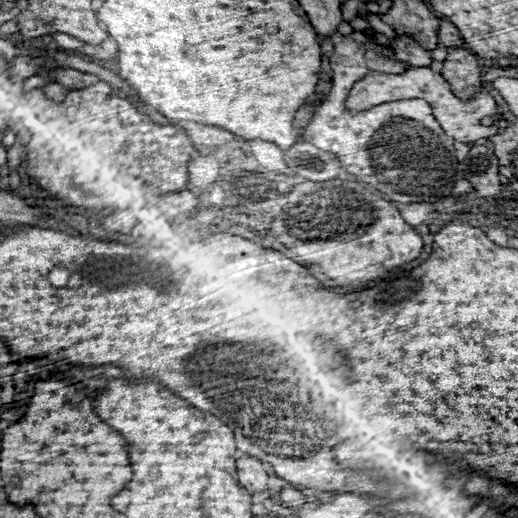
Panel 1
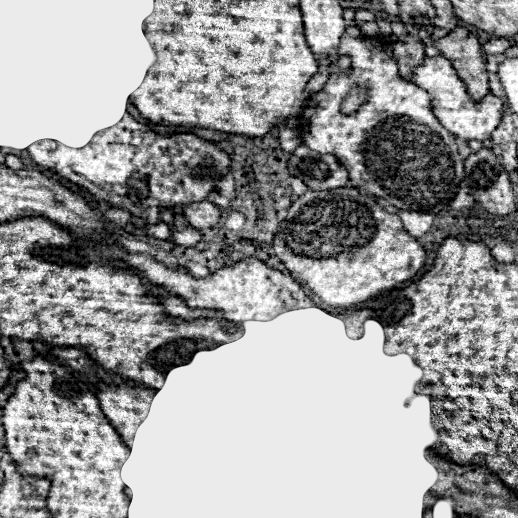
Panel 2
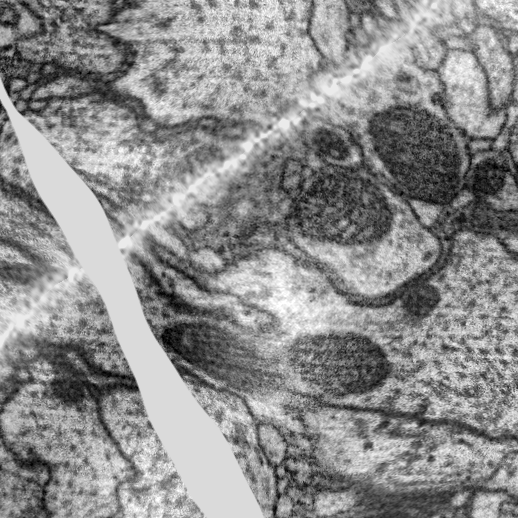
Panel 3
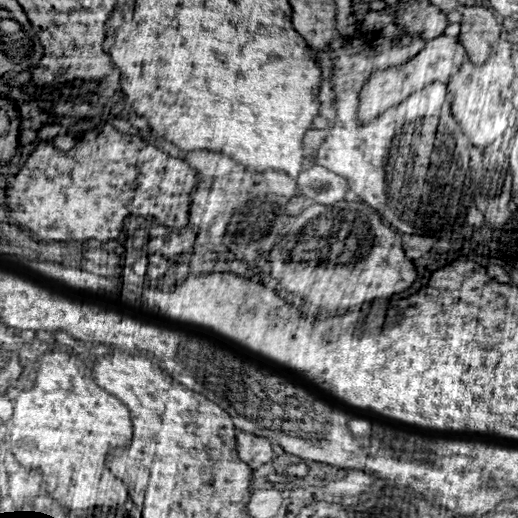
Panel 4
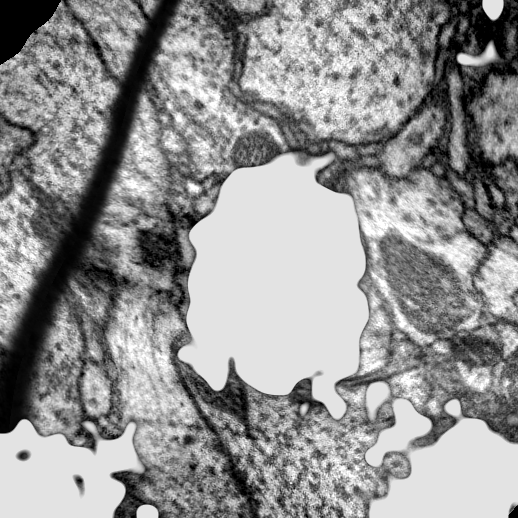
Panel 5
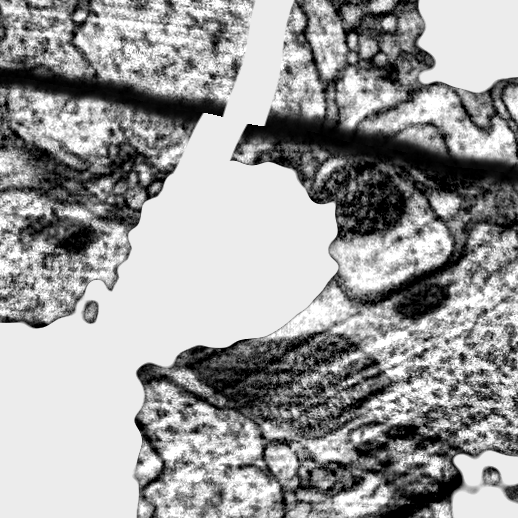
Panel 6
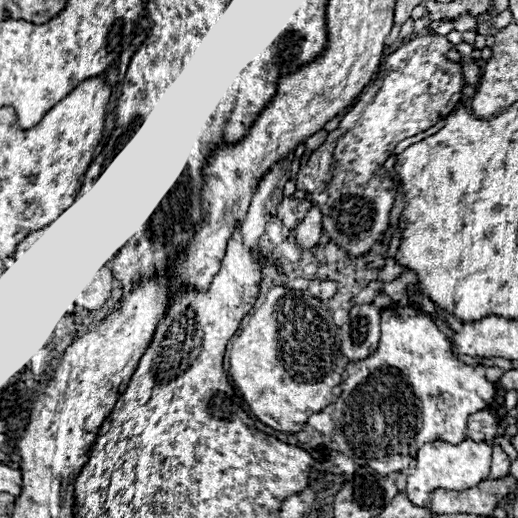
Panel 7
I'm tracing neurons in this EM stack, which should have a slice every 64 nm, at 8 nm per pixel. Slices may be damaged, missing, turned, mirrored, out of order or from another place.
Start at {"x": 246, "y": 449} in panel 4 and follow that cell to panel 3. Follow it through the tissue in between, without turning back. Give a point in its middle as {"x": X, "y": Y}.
{"x": 272, "y": 443}

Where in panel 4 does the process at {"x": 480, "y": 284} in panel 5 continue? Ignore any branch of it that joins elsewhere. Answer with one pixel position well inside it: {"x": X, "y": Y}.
{"x": 478, "y": 95}

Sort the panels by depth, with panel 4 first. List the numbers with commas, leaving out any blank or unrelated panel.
4, 1, 6, 2, 3, 7, 5

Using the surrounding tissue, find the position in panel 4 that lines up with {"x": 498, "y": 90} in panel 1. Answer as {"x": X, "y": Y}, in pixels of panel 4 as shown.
{"x": 517, "y": 53}

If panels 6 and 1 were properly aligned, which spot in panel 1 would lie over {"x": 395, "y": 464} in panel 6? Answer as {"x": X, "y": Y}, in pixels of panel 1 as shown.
{"x": 377, "y": 478}

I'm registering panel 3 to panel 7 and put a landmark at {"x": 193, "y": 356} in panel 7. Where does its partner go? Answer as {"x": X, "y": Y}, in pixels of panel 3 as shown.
{"x": 363, "y": 345}

